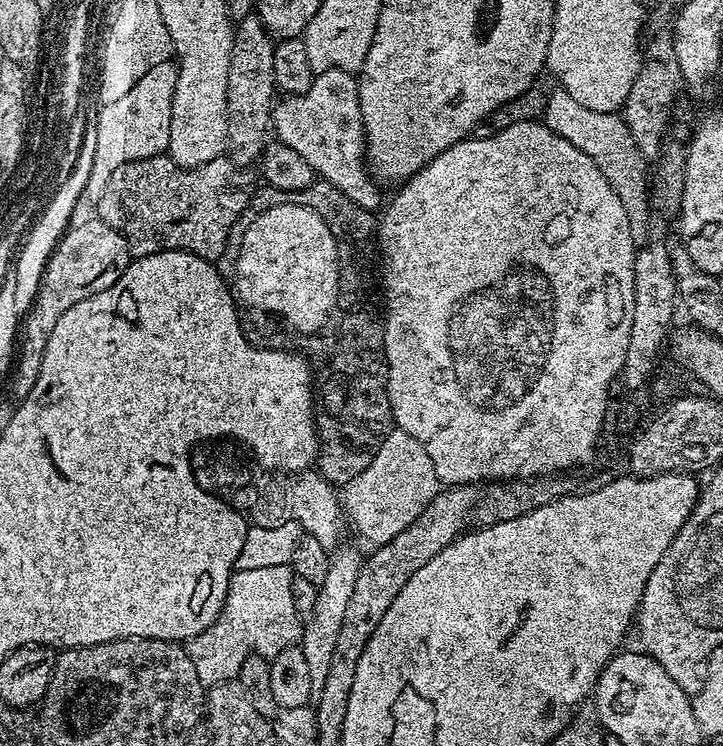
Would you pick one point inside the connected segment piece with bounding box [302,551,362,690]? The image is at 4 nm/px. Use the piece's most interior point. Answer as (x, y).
(318, 638)

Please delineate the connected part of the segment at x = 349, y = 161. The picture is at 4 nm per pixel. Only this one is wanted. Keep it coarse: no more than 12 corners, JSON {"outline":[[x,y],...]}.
{"outline":[[315,73],[275,139],[357,208],[381,207],[357,77]]}

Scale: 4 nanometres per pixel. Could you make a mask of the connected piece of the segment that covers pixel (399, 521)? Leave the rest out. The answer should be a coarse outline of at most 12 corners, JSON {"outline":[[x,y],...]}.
{"outline":[[393,430],[339,498],[379,546],[426,510],[430,454]]}

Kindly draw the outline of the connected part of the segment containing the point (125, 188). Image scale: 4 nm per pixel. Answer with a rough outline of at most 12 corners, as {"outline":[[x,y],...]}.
{"outline":[[220,155],[126,162],[95,215],[132,258],[219,261],[252,198]]}

